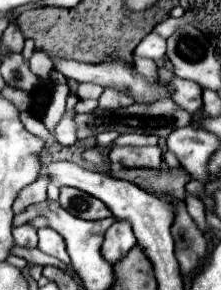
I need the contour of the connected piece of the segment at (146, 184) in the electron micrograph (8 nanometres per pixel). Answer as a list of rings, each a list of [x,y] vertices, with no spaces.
[[[165,163],[161,165],[161,169],[117,169],[117,171],[111,171],[111,175],[137,183],[141,189],[151,193],[173,195],[175,199],[185,197],[185,185],[191,181],[189,173],[185,173],[181,165],[171,169]]]

